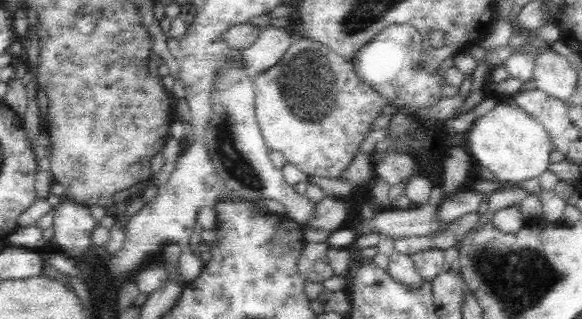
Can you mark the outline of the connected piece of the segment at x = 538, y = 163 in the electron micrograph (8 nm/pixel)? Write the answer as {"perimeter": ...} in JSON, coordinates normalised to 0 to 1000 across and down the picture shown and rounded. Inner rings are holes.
{"perimeter":[[[856,323],[844,351],[830,357],[826,370],[816,376],[799,420],[802,433],[802,476],[813,505],[826,520],[833,520],[833,527],[840,527],[851,549],[851,561],[861,571],[902,571],[902,564],[919,558],[940,536],[950,470],[947,439],[935,398],[890,329]]]}

